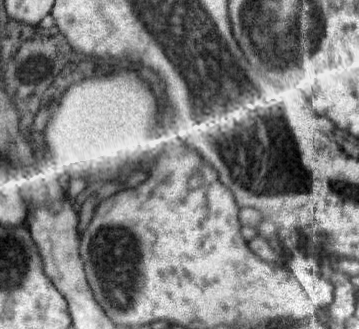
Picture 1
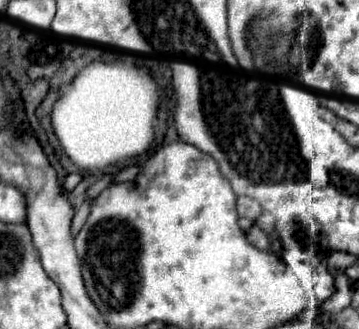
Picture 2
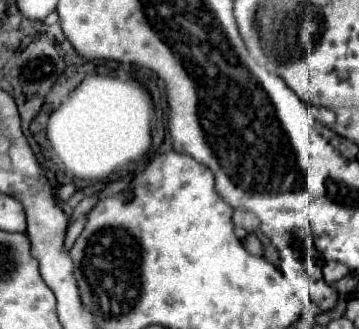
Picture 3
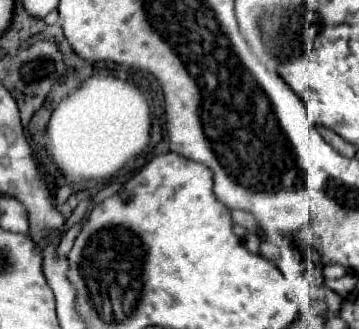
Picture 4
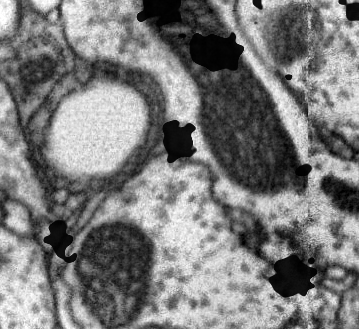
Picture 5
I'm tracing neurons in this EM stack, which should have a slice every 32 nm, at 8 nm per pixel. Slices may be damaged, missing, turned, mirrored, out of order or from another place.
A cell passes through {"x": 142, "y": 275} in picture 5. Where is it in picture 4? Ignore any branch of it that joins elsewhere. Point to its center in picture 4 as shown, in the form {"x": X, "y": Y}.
{"x": 162, "y": 252}

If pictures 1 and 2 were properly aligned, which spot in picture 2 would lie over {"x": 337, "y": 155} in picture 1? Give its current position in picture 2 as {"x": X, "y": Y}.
{"x": 336, "y": 143}

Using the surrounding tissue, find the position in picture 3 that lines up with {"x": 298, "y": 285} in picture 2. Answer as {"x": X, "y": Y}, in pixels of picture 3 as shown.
{"x": 295, "y": 294}

